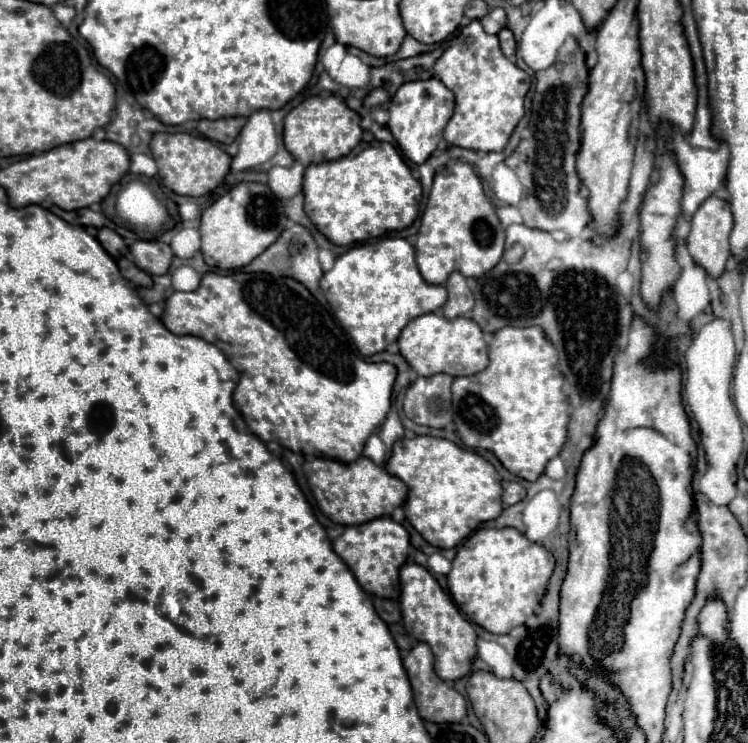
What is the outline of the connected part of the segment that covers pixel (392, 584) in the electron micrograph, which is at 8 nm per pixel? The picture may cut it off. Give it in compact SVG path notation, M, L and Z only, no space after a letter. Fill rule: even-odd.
M380 517L358 527L346 527L344 533L334 541L334 551L352 569L360 587L370 595L388 599L398 595L398 573L408 559L408 547L410 547L408 531L390 517Z

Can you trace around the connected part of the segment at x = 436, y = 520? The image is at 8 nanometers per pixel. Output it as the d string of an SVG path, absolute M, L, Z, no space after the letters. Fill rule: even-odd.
M398 439L386 471L408 485L408 499L404 503L406 519L438 549L458 547L482 523L502 513L502 479L496 469L478 453L462 449L448 439Z

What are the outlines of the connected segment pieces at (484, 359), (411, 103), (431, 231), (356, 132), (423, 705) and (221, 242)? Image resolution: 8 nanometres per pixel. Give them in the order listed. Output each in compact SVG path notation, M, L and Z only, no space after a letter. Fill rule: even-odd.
M426 313L412 319L398 337L402 357L418 375L446 373L452 377L476 375L488 367L488 347L480 327L466 317L444 319L440 313Z
M440 79L410 81L410 83L404 83L390 101L388 129L392 131L402 153L410 161L422 165L436 151L436 147L442 139L444 127L446 127L448 119L452 117L452 111L454 111L454 95Z
M464 161L448 163L448 167L434 177L416 239L416 263L424 281L444 285L452 271L460 271L464 277L480 277L500 263L502 253L504 227L490 199L484 195L480 177L472 165Z
M316 95L302 101L284 117L284 145L304 165L342 159L362 139L360 115L332 95Z
M418 643L414 649L408 651L404 657L404 669L408 673L412 691L414 691L414 701L418 707L418 713L422 719L432 721L432 723L460 723L466 717L466 701L464 697L446 681L442 681L434 673L434 659L432 651L426 643Z
M240 183L202 213L200 237L204 261L222 271L242 269L278 241L286 223L288 219L282 201L270 191L268 185Z

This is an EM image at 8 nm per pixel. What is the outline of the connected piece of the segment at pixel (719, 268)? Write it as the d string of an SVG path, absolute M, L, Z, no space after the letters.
M710 197L706 199L698 211L692 215L692 221L690 221L692 229L690 229L690 235L688 235L688 253L690 257L706 269L706 273L712 277L712 279L718 279L722 273L724 273L724 267L726 267L726 261L730 257L730 243L728 243L728 237L730 237L730 231L732 231L732 211L730 211L730 205L724 201L724 199L718 199L718 197Z

